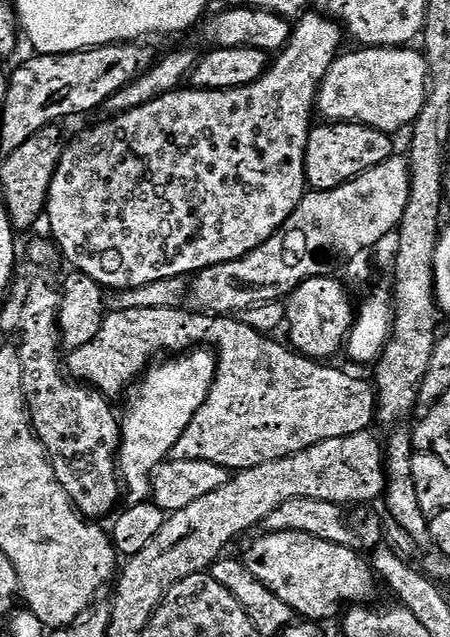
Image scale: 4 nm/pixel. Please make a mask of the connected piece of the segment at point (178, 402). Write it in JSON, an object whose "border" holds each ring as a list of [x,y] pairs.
{"border":[[[195,348],[159,361],[133,391],[134,399],[131,400],[126,415],[123,413],[120,418],[122,445],[118,447],[120,482],[125,497],[127,494],[131,503],[144,502],[151,497],[156,468],[169,459],[170,449],[176,440],[180,440],[180,436],[184,436],[184,428],[192,424],[204,400],[208,400],[217,371],[215,351]]]}

